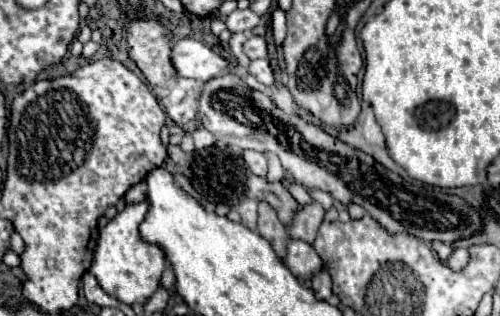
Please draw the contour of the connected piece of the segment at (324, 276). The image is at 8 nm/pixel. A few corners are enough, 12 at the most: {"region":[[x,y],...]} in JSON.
{"region":[[324,268],[312,276],[320,300],[332,296],[332,278]]}

